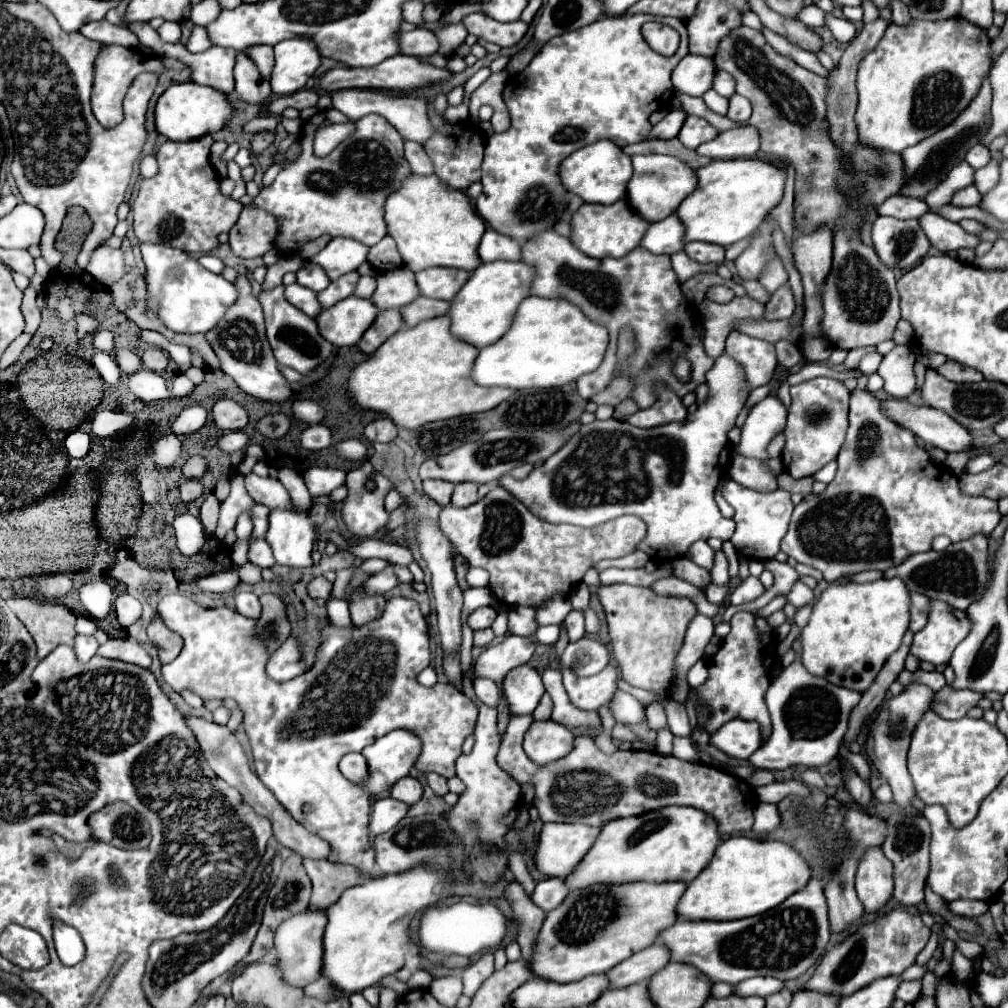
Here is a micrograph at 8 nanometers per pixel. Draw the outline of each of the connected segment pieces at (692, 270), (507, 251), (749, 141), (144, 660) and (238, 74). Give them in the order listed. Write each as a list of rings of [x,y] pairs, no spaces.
[[[677,251],[671,255],[671,263],[673,263],[673,269],[677,273],[677,277],[681,279],[681,283],[685,283],[687,279],[699,275],[699,273],[717,273],[717,267],[719,263],[697,263],[693,259],[689,259],[683,251]]]
[[[487,229],[481,245],[479,245],[479,257],[489,263],[489,261],[521,261],[521,245],[515,239],[509,239],[507,235],[501,235],[493,229]]]
[[[739,127],[739,129],[731,129],[731,131],[723,131],[719,133],[711,143],[705,143],[705,145],[711,145],[711,159],[741,159],[741,157],[755,157],[759,153],[759,135],[753,127]]]
[[[111,637],[107,643],[99,645],[97,655],[107,657],[107,659],[119,659],[119,661],[125,661],[125,663],[135,663],[135,665],[141,665],[141,667],[151,665],[151,657],[147,655],[147,651],[131,639],[113,639]]]
[[[239,53],[235,65],[235,95],[239,101],[263,107],[271,99],[271,85],[261,77],[255,63]]]

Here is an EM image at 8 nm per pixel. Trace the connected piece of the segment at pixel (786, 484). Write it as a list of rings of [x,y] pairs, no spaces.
[[[781,473],[777,477],[779,489],[787,491],[787,493],[799,493],[803,497],[811,495],[811,485],[813,485],[813,477],[805,477],[805,479],[791,479],[787,473]]]

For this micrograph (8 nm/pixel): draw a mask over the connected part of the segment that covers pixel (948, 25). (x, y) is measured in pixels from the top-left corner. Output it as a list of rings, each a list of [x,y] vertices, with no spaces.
[[[911,19],[907,27],[891,23],[881,37],[881,43],[859,63],[859,105],[855,113],[855,123],[861,143],[895,153],[917,145],[925,137],[949,125],[975,99],[989,69],[991,39],[987,37],[985,29],[969,23],[967,19],[941,19],[937,23],[927,19]]]

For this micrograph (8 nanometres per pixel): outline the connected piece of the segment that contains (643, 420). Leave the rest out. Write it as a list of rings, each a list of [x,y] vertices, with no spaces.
[[[657,387],[657,403],[653,403],[649,409],[639,409],[627,421],[635,427],[651,429],[665,423],[679,423],[687,415],[688,411],[683,407],[681,399],[669,387]]]

